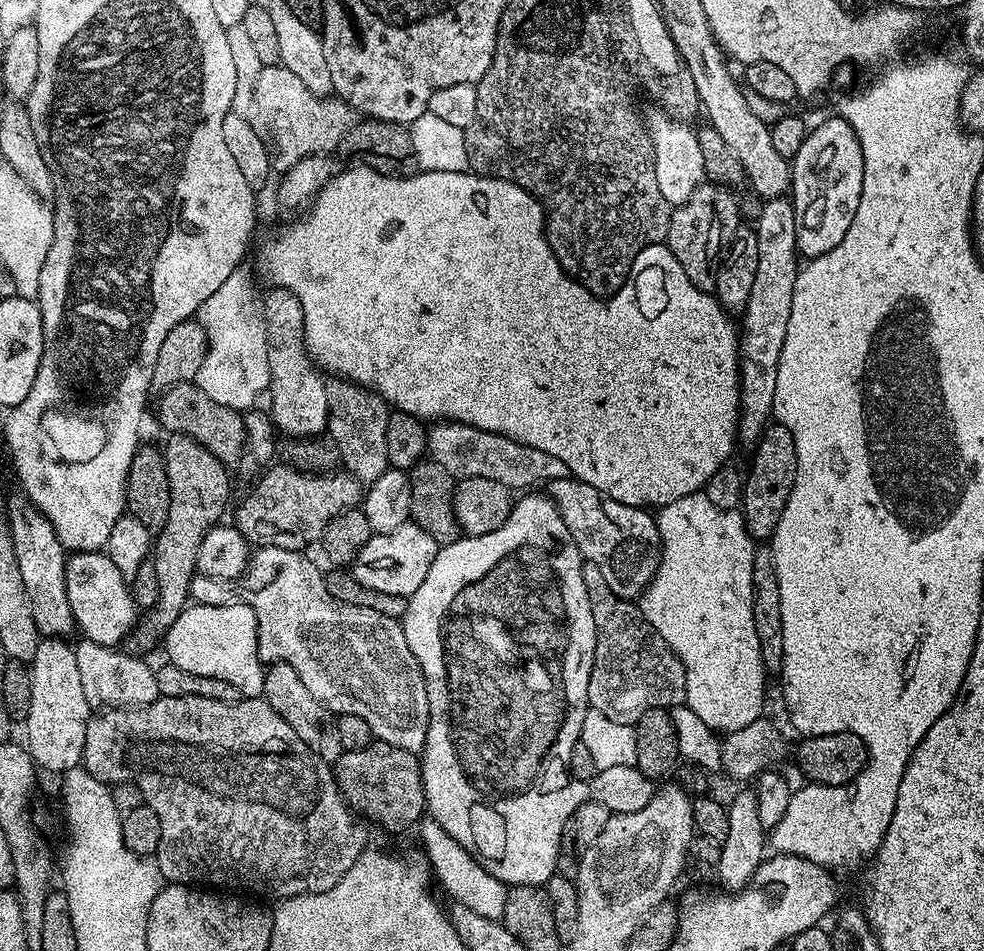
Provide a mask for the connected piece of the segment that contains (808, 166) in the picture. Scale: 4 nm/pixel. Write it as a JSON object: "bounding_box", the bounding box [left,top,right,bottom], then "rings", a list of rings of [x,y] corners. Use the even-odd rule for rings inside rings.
{"bounding_box":[790,114,862,258],"rings":[[[833,114],[829,120],[813,127],[798,149],[798,154],[790,161],[792,187],[790,199],[796,215],[796,246],[799,255],[815,258],[834,250],[850,222],[858,211],[858,198],[862,194],[862,150],[852,128],[844,117]]]}

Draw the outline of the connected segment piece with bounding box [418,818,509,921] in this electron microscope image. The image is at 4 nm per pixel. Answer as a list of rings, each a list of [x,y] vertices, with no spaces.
[[[425,819],[419,825],[418,831],[420,840],[424,843],[423,855],[434,875],[435,883],[437,880],[453,896],[451,899],[455,903],[474,910],[474,914],[482,914],[482,918],[503,921],[509,885],[503,884],[498,878],[494,878],[494,874],[487,872],[465,848],[458,846],[458,842],[450,838],[450,834],[446,834],[446,830],[442,830],[442,826],[438,826],[436,820]]]

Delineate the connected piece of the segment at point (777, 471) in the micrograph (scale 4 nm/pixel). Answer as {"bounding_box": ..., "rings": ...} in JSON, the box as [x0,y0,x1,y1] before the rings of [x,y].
{"bounding_box":[742,422,798,542],"rings":[[[772,422],[765,428],[754,445],[756,453],[752,465],[746,468],[742,513],[749,535],[756,542],[771,541],[774,530],[778,530],[778,518],[786,510],[786,498],[794,490],[794,478],[798,470],[798,454],[794,450],[792,432],[786,426]]]}

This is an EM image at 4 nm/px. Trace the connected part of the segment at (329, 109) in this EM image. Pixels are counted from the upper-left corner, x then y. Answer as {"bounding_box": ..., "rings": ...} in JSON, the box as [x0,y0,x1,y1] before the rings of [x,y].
{"bounding_box":[250,66,354,174],"rings":[[[264,66],[258,74],[258,82],[254,82],[250,119],[254,130],[258,130],[258,138],[262,138],[266,146],[273,173],[283,174],[307,156],[335,153],[341,138],[354,123],[354,112],[339,98],[310,94],[290,70],[282,66]]]}

